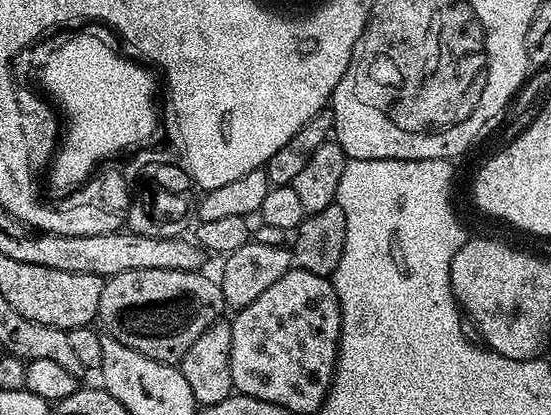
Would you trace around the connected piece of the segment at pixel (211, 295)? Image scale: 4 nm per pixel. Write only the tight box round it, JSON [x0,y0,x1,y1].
[97,270,222,365]

